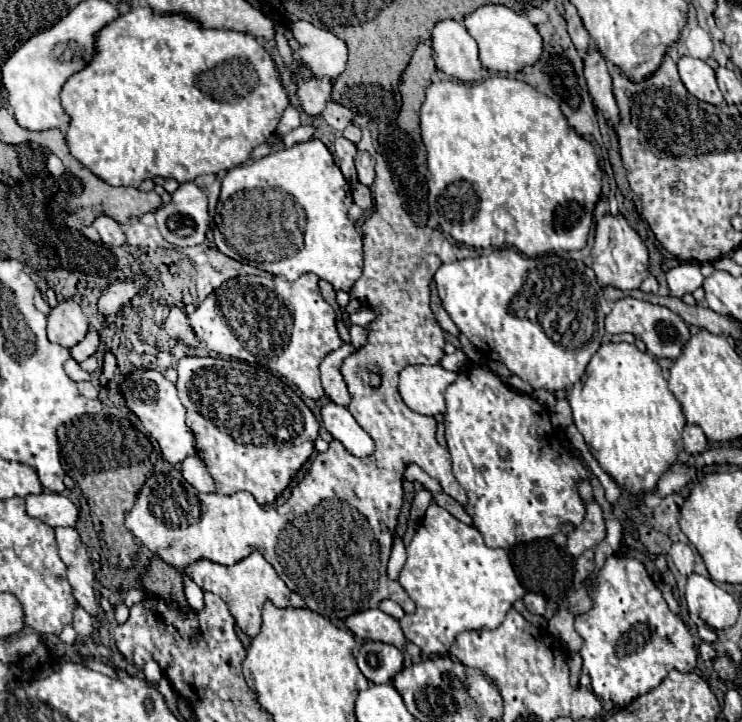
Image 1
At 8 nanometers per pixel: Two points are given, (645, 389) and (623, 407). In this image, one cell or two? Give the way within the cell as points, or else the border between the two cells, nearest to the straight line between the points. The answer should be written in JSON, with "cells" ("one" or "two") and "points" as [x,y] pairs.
{"cells":"one","points":[[636,401]]}

